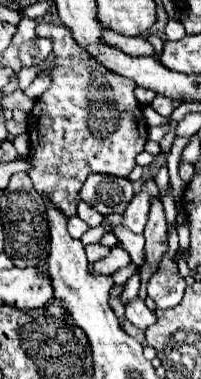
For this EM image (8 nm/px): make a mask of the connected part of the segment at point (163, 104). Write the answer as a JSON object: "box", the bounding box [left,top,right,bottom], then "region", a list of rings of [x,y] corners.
{"box":[151,96,179,118],"region":[[[155,96],[155,98],[153,98],[153,102],[151,102],[151,108],[153,108],[157,114],[161,114],[161,116],[169,118],[177,104],[179,104],[179,102],[175,102],[175,100],[167,100],[165,96]]]}

